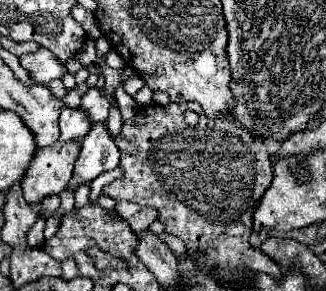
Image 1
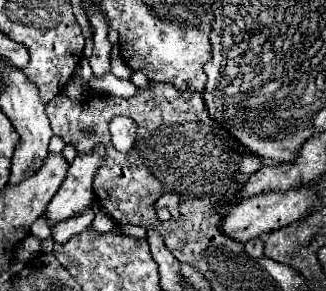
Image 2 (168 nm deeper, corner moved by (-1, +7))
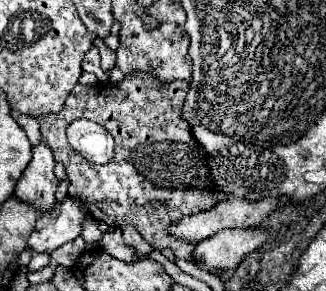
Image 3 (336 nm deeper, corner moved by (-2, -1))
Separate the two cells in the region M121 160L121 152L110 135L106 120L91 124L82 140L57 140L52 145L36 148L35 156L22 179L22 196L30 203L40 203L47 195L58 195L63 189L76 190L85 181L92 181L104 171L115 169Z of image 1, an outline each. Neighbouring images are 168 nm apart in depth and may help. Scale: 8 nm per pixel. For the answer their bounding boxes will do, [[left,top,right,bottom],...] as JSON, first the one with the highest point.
[[68,120,121,190],[21,140,82,203]]

